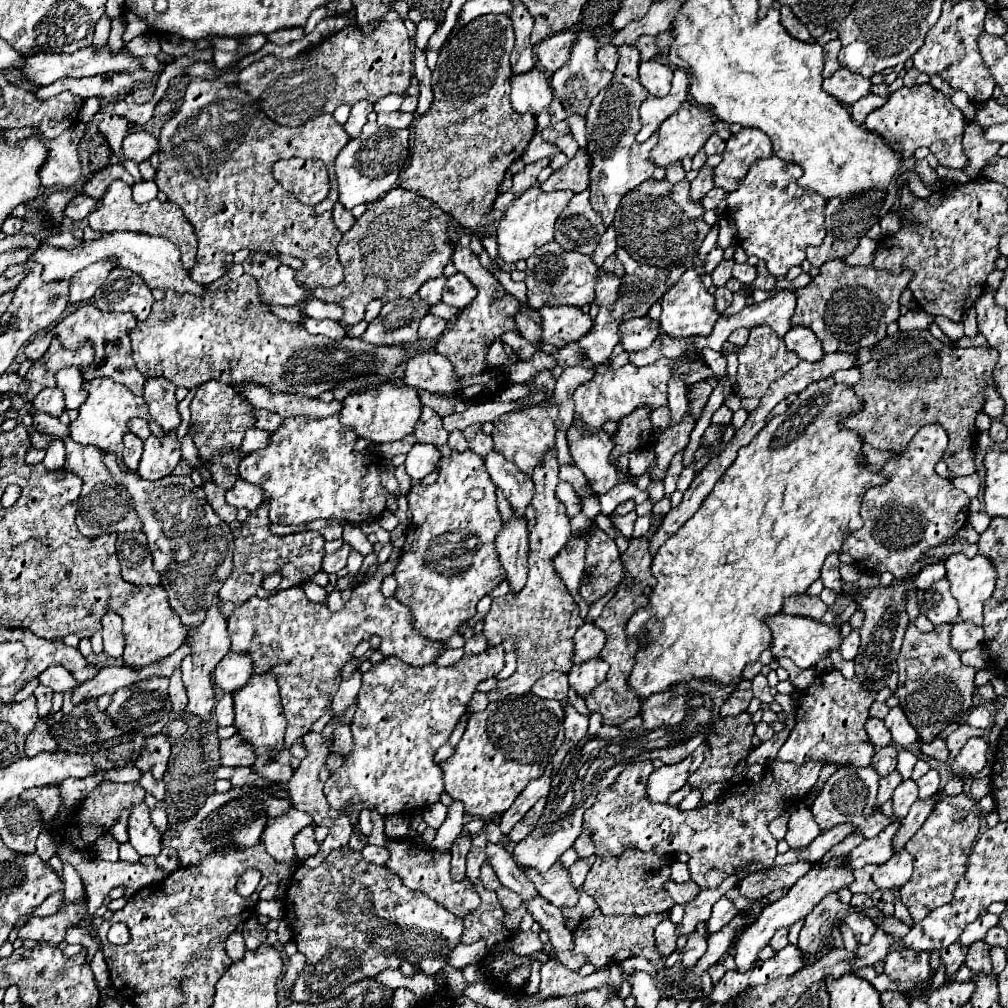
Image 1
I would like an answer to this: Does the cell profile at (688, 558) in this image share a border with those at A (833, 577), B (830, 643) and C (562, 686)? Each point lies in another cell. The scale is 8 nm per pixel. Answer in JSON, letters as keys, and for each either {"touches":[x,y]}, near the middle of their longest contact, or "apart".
{"A":{"touches":[824,561]},"B":{"touches":[769,627]},"C":"apart"}

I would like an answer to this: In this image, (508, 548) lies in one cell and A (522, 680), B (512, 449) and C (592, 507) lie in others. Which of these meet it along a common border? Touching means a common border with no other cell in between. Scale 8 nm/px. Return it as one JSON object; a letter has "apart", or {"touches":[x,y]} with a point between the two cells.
{"A":{"touches":[526,565]},"B":"apart","C":"apart"}

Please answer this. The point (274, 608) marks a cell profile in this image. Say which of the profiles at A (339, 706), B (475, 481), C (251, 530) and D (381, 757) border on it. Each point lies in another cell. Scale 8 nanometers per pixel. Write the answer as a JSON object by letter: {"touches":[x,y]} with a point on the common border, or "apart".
{"A":{"touches":[335,694]},"B":{"touches":[412,621]},"C":{"touches":[254,597]},"D":{"touches":[408,663]}}

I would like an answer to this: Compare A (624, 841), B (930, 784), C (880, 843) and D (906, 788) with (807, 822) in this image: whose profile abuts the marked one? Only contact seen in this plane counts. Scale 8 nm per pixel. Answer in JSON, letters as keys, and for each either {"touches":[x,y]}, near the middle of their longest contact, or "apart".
{"A":{"touches":[796,805]},"B":"apart","C":"apart","D":"apart"}

